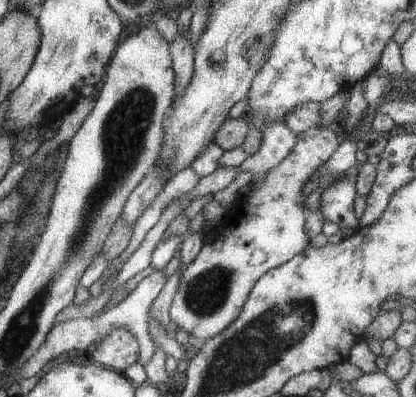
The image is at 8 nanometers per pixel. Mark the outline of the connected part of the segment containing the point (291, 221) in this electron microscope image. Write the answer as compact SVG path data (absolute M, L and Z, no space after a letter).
M318 125L308 130L299 132L296 144L289 153L273 166L263 178L257 182L257 186L250 191L245 210L236 210L227 219L216 226L207 235L209 240L205 241L202 250L196 255L183 271L176 295L169 310L169 316L177 326L198 338L200 343L216 336L221 330L230 326L242 310L252 287L256 281L268 272L296 256L302 249L309 245L308 234L305 231L305 220L307 219L307 208L302 206L303 186L310 180L311 175L321 167L336 152L341 145L338 142L336 132L329 126Z

